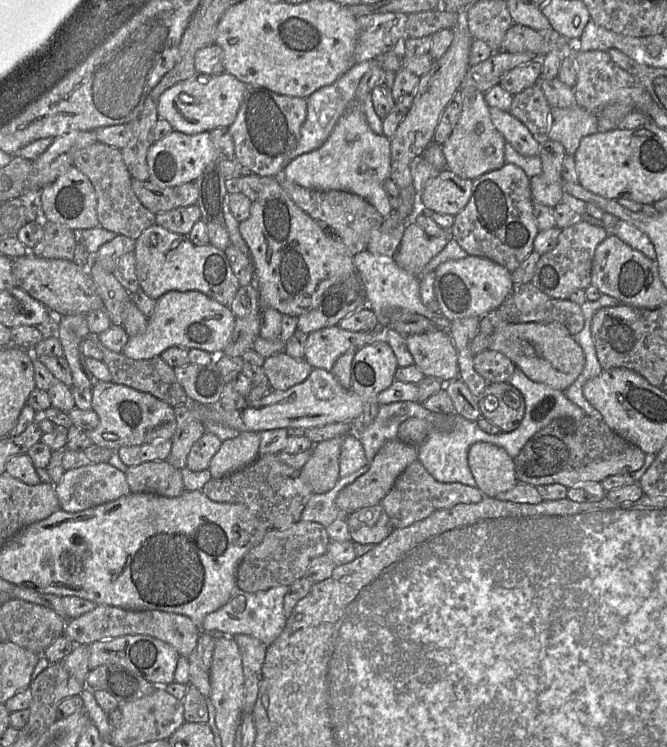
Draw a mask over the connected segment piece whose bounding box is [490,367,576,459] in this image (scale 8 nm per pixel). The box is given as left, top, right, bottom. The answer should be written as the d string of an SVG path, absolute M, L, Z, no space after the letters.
M517 367L509 378L508 383L517 388L523 395L525 401L525 414L518 428L511 432L500 432L492 435L493 441L490 441L490 443L503 448L508 455L514 459L525 444L552 420L569 413L574 413L576 408L572 405L576 404L570 401L563 391L543 383L532 381Z

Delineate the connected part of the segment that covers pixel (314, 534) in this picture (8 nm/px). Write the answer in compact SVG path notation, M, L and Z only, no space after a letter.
M300 520L284 529L271 529L240 561L236 585L246 592L264 591L280 585L289 586L305 576L312 559L327 552L329 542L326 528L318 522Z

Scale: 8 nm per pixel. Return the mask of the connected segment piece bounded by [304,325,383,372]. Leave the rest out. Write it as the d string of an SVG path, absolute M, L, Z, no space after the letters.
M338 325L308 334L304 359L312 368L331 371L336 360L349 349L359 349L383 340L383 328L372 331L349 331Z

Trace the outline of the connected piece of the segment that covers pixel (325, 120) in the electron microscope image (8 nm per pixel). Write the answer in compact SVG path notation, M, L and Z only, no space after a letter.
M380 56L371 61L355 64L333 84L317 90L308 98L306 98L307 116L300 130L300 140L298 145L296 149L290 154L290 158L295 158L296 156L303 153L318 149L327 140L338 120L350 107L361 109L365 115L370 129L375 134L383 135L382 119L376 114L374 110L370 92L366 93L362 97L357 97L358 84L363 75L371 69L373 64L380 64L381 66Z

